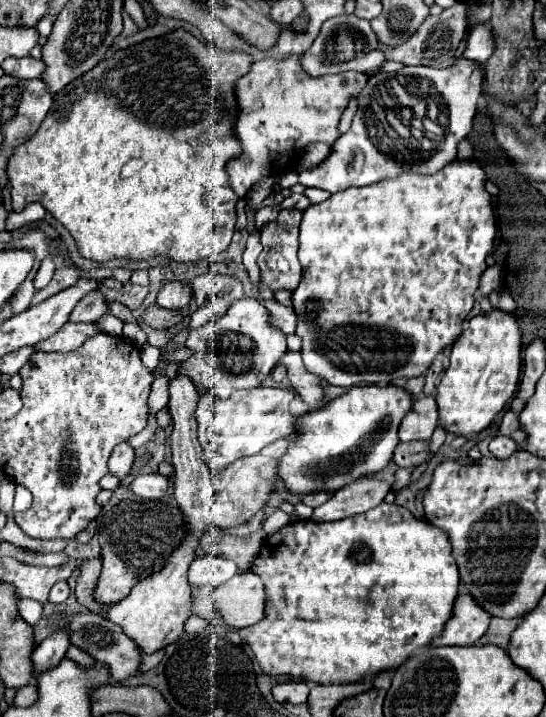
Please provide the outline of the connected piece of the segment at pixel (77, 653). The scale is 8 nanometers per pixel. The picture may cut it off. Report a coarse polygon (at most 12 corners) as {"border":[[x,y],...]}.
{"border":[[69,647],[65,657],[73,663],[91,669],[95,659],[77,647]]}

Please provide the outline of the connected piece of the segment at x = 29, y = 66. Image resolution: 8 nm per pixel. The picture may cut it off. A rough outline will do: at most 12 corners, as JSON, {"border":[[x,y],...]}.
{"border":[[9,57],[5,75],[33,79],[45,71],[41,59]]}

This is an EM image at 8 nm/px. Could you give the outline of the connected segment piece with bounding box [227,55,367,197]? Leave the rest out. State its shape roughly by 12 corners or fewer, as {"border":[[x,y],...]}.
{"border":[[299,55],[237,79],[237,197],[309,143],[333,145],[365,73],[301,75]]}

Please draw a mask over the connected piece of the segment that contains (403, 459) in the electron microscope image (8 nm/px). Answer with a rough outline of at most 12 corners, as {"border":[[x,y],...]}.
{"border":[[429,441],[399,443],[397,467],[417,467],[429,455]]}

